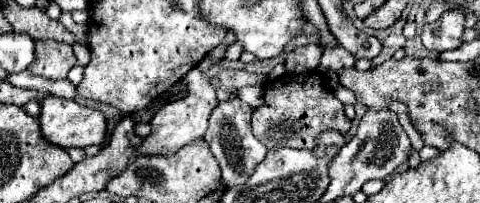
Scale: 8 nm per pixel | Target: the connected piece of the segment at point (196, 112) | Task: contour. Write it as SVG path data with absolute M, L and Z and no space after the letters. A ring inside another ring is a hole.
M194 67L189 71L185 77L186 82L189 84L195 84L193 91L183 97L183 99L177 99L173 103L167 103L163 105L155 117L151 119L151 133L143 139L141 145L137 145L137 151L143 153L143 155L163 155L163 157L169 157L173 153L177 153L183 145L199 139L205 135L205 129L207 129L207 117L209 113L213 111L213 107L217 105L217 95L215 95L215 89L211 85L211 81L207 79L207 75L203 73L198 67Z

